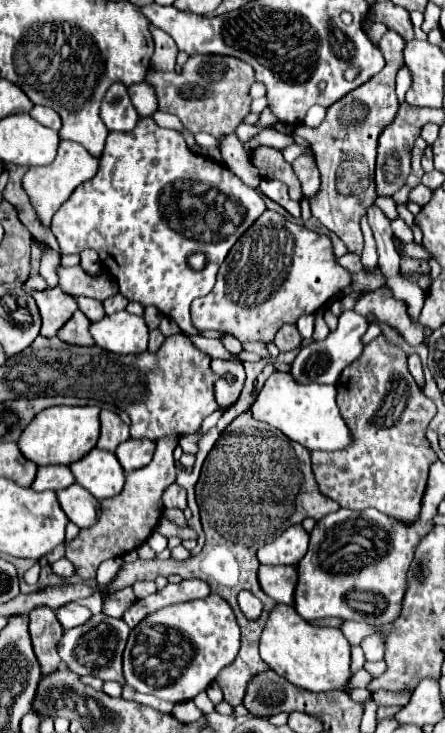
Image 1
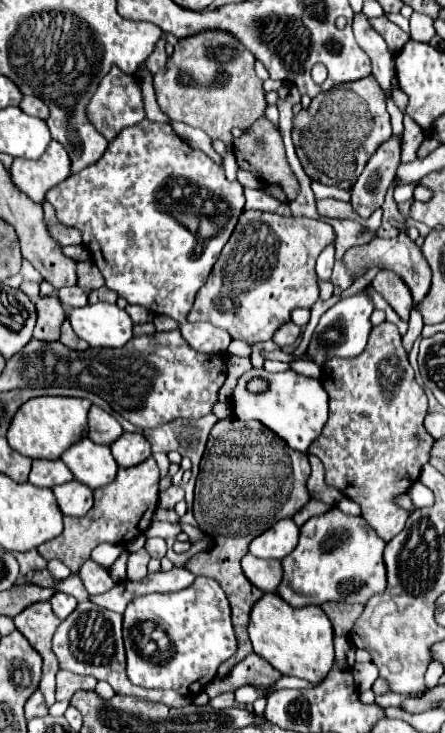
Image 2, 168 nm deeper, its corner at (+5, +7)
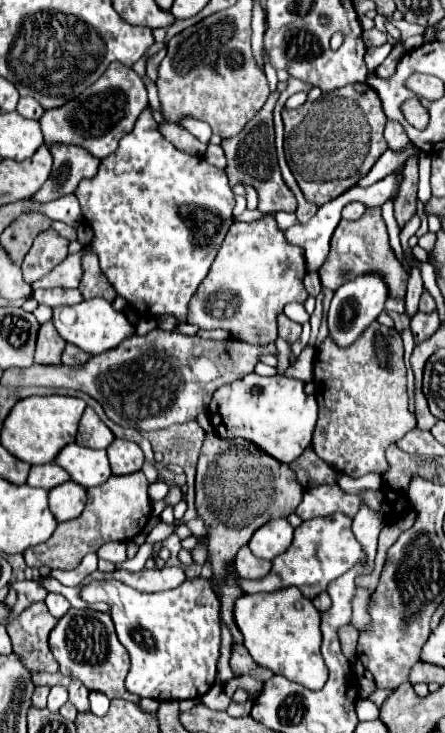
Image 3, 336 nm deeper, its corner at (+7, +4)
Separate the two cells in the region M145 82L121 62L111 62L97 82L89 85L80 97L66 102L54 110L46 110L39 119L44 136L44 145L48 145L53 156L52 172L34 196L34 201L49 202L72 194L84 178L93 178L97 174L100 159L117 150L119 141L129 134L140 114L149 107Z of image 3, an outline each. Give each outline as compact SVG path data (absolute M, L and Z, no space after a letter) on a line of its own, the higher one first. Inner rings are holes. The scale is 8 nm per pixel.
M111 62L97 82L89 85L80 97L66 102L54 110L46 110L39 119L44 136L44 145L57 143L83 146L98 159L105 158L117 150L119 141L129 134L140 114L149 107L145 82L121 62Z
M57 143L48 145L53 156L52 172L34 196L34 201L49 202L72 194L84 178L97 174L100 159L83 146Z

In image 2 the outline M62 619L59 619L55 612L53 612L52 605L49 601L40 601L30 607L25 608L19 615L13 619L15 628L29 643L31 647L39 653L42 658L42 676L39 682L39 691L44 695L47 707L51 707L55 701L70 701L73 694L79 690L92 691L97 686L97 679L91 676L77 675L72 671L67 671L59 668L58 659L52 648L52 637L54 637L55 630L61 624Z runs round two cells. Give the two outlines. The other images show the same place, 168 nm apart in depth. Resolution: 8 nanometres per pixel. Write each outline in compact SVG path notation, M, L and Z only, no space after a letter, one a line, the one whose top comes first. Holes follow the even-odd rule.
M40 601L25 608L13 619L15 628L42 658L42 676L39 691L44 695L47 707L56 701L56 674L60 670L52 648L52 637L61 624L49 601Z
M60 669L56 674L56 701L70 701L76 691L92 691L97 683L95 677L77 675L72 671Z

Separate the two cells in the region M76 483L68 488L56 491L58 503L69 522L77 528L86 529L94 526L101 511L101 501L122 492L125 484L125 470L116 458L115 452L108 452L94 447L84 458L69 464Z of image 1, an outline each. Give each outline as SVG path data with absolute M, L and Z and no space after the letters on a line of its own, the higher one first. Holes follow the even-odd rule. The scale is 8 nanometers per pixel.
M94 447L84 458L69 464L77 484L86 488L99 501L116 496L125 484L125 470L115 452Z
M75 483L56 491L56 495L62 511L77 528L86 529L96 524L101 511L101 501L94 498L86 488Z

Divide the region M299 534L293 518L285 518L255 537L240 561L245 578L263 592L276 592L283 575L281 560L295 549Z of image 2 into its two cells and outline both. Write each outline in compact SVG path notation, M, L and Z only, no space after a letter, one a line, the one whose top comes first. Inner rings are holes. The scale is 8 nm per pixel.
M293 518L279 519L250 542L248 553L255 557L283 560L297 546L299 534L300 528Z
M247 552L240 562L245 578L253 586L263 592L276 592L283 575L281 560L255 557Z

